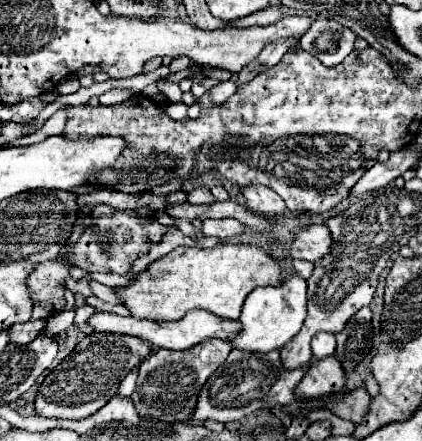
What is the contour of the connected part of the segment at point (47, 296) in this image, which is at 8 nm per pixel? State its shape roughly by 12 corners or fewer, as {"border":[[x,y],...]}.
{"border":[[40,263],[28,281],[32,319],[64,309],[70,267]]}

